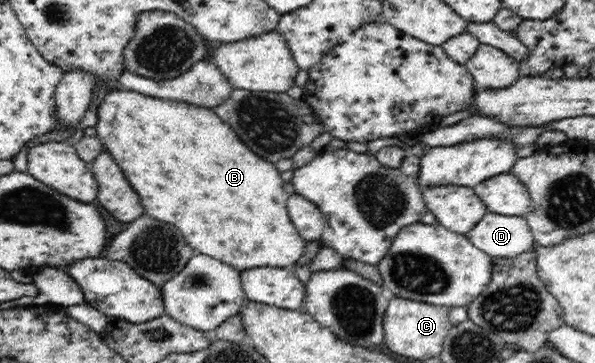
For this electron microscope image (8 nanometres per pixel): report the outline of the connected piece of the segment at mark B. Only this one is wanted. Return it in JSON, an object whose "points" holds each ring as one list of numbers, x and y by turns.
{"points":[[113,91,98,107,96,136,121,166,125,178,141,196,147,214,177,226,187,244,241,272,257,267,295,267,305,252,305,240,290,219,284,180,275,164,253,154,213,109,152,98,135,91]]}

